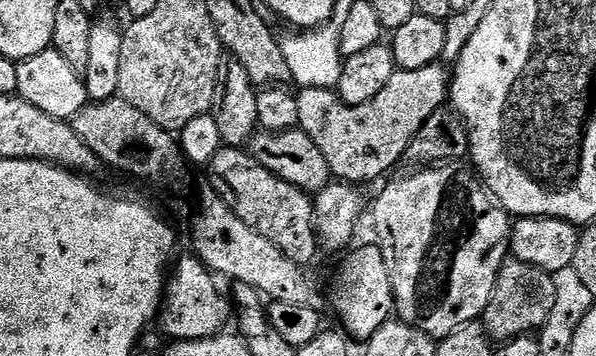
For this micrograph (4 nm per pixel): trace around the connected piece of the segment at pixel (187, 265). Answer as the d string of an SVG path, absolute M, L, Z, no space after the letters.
M182 256L175 261L174 271L166 280L164 299L158 313L159 331L172 340L201 340L219 336L225 331L227 324L224 323L227 320L229 323L230 320L229 301L225 293L224 296L220 293L220 288L216 285L217 277L208 271L199 256Z

